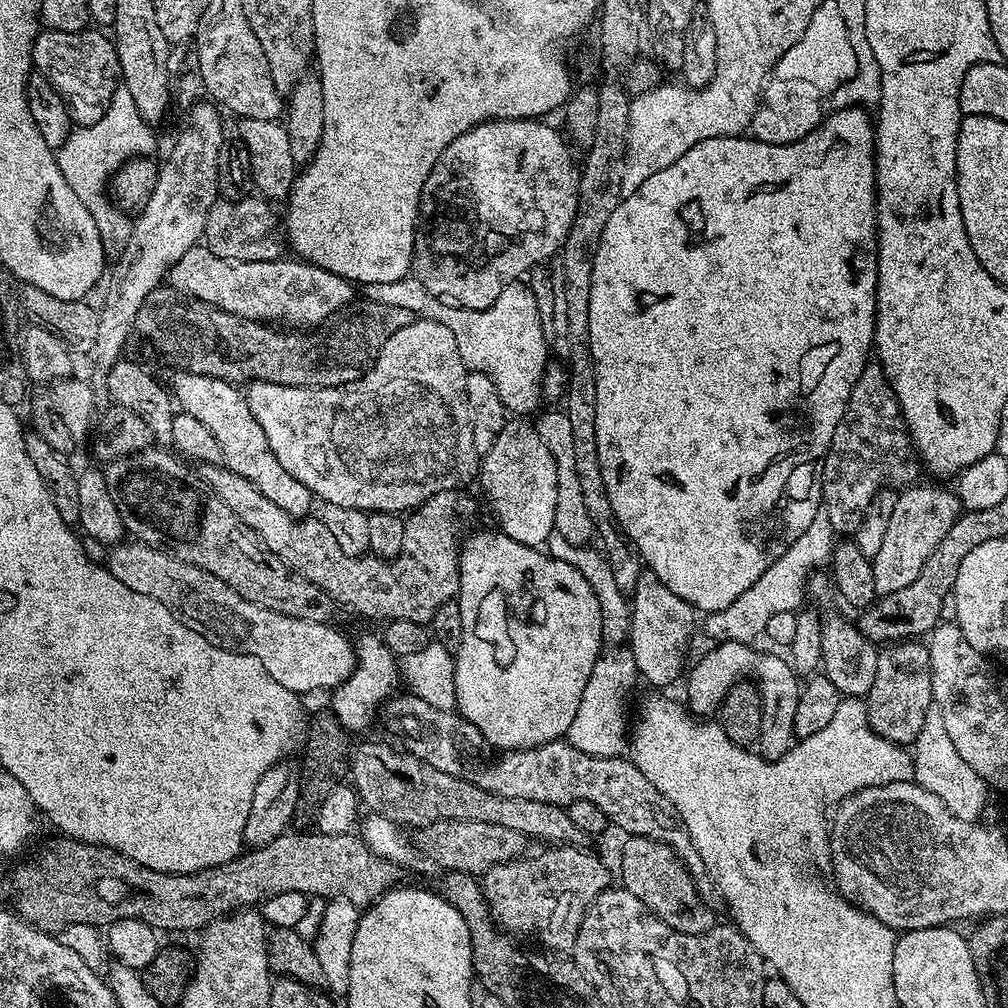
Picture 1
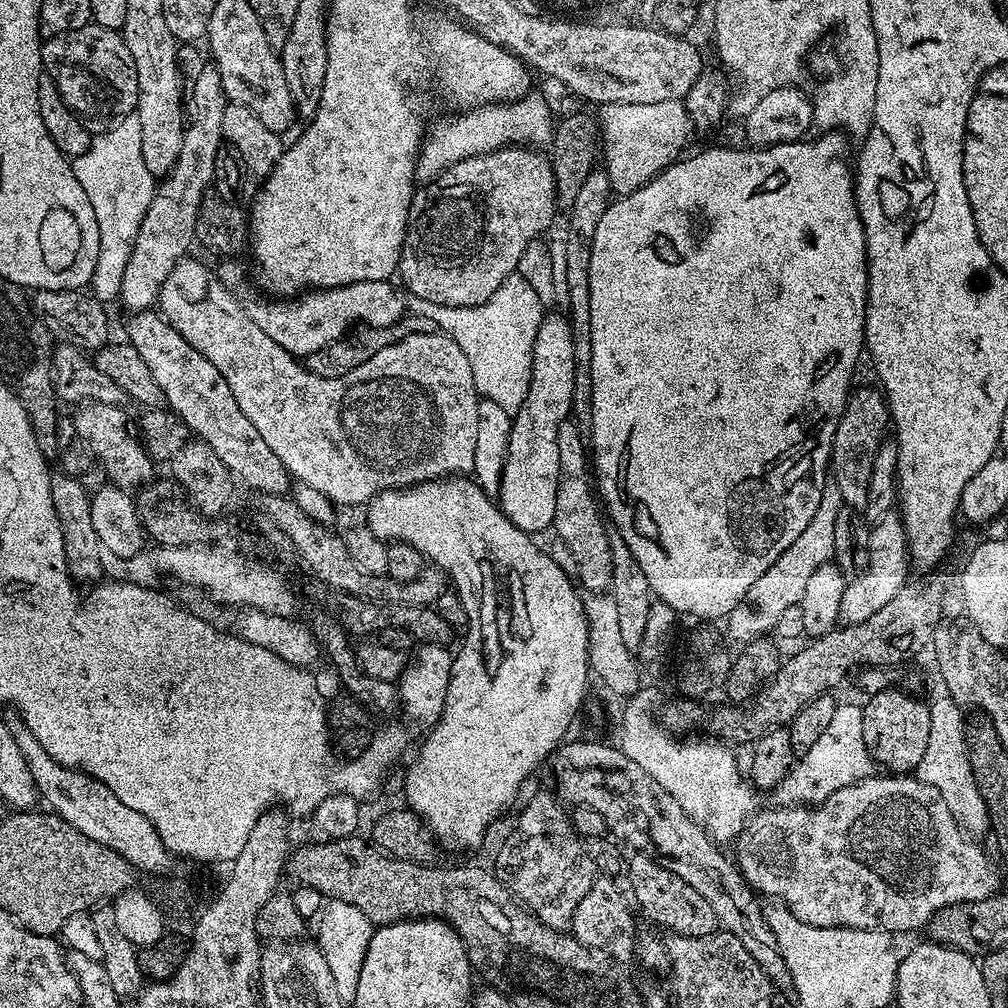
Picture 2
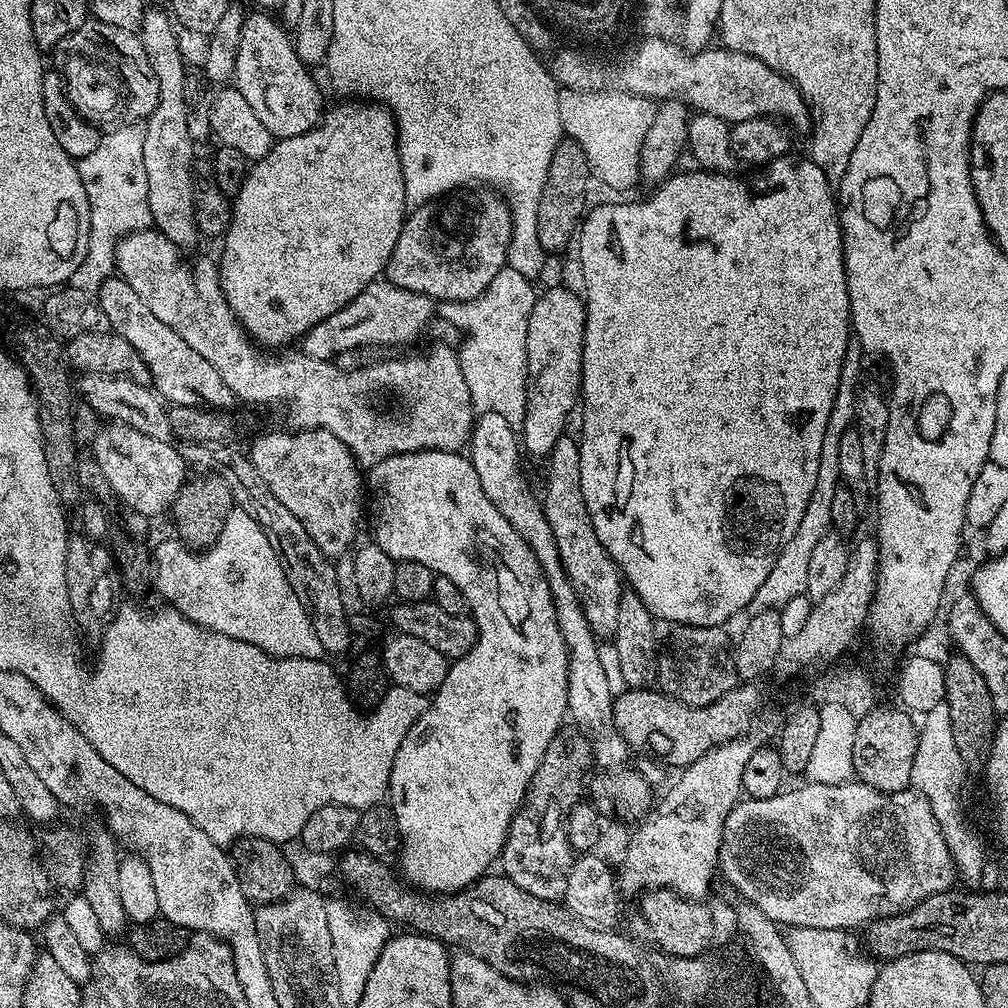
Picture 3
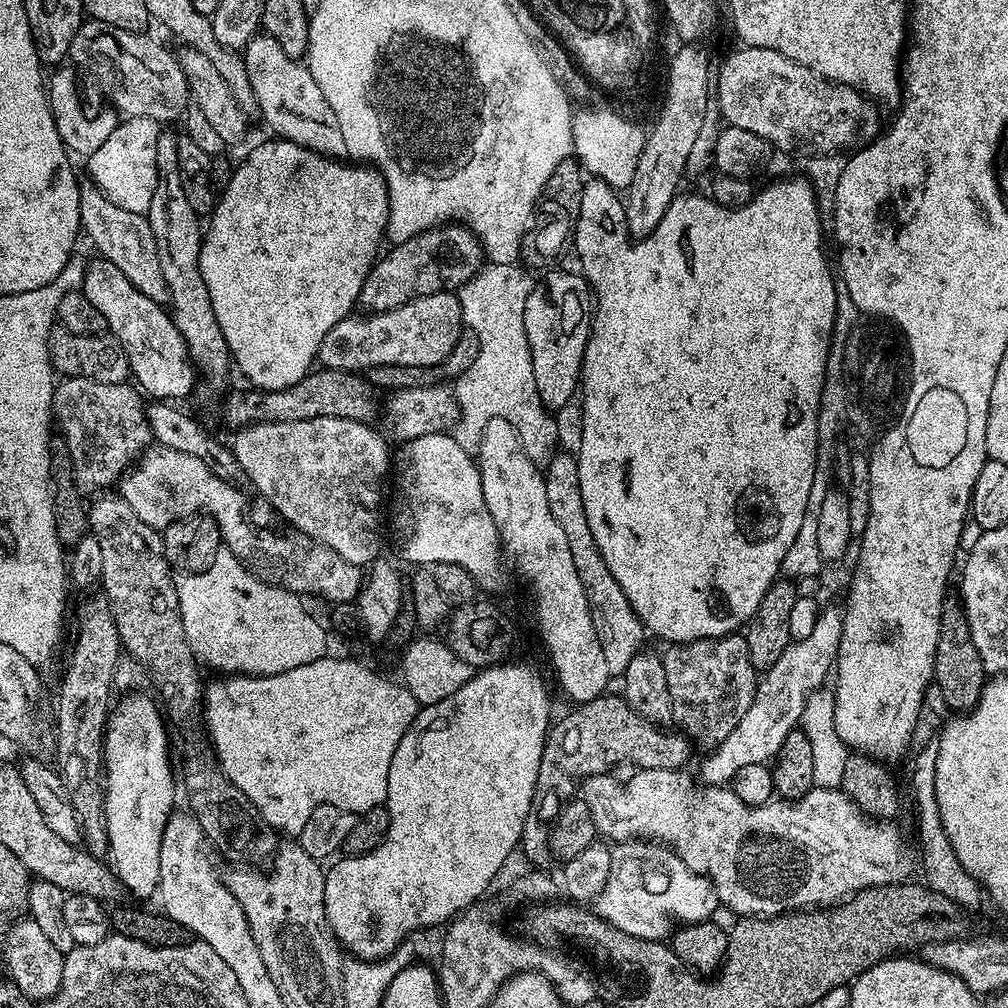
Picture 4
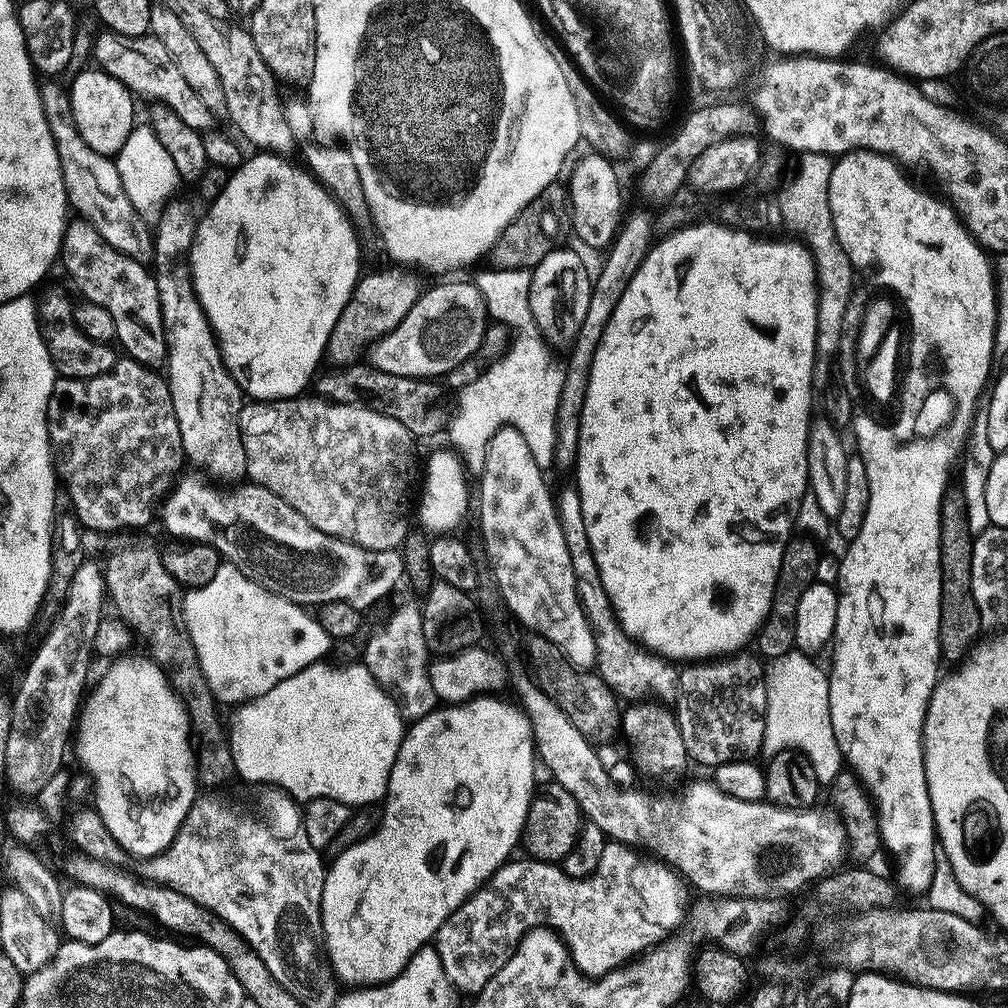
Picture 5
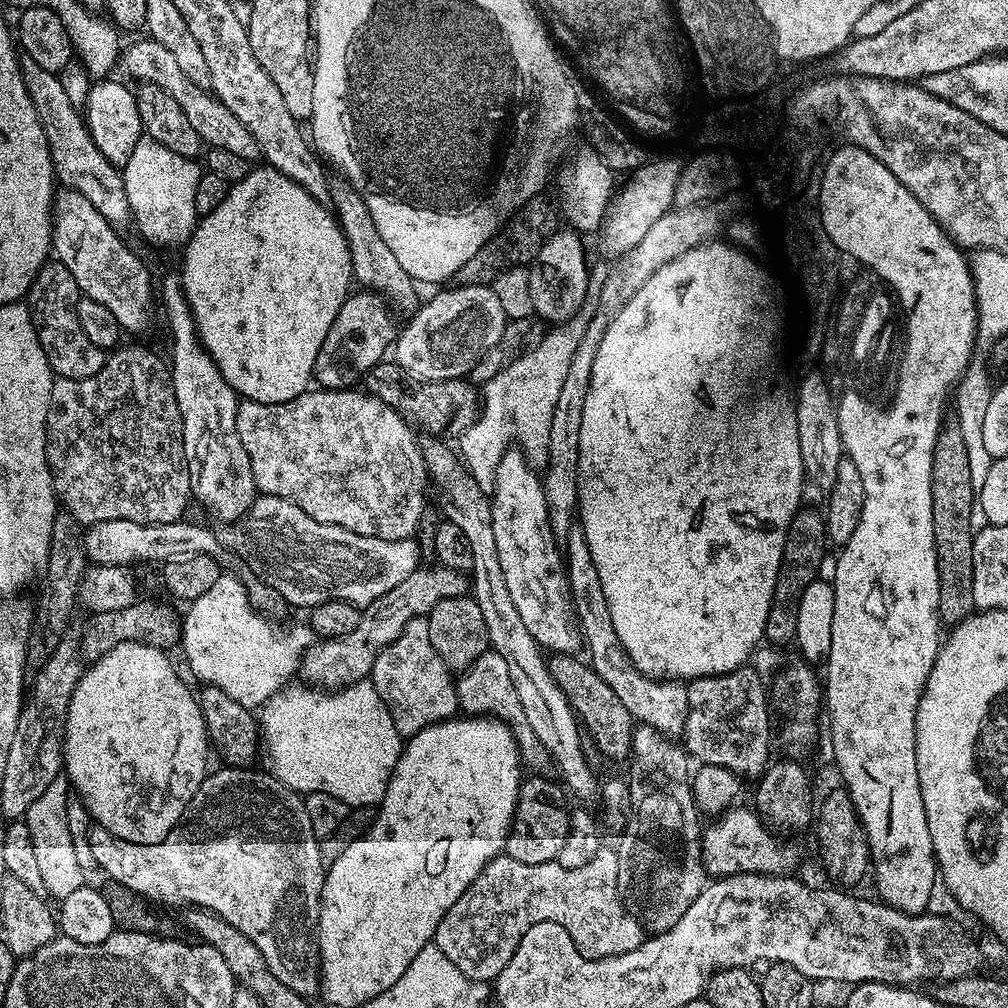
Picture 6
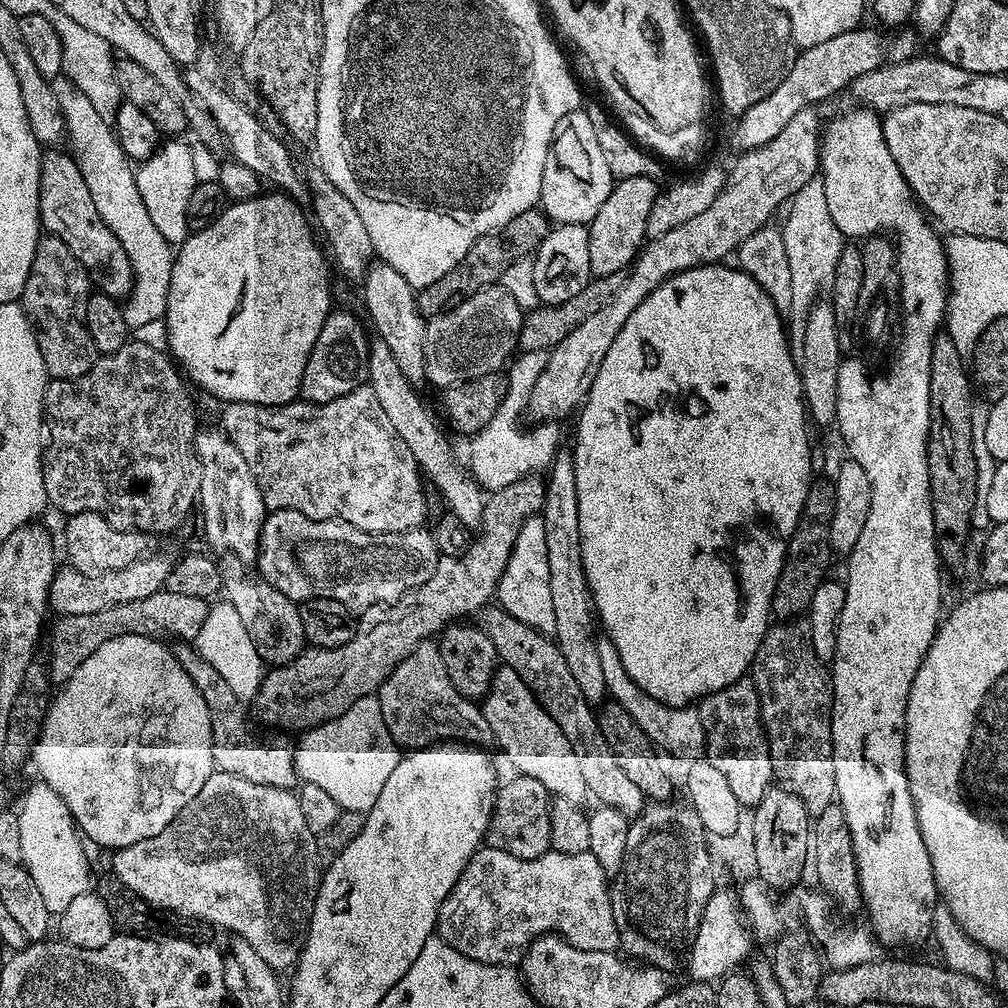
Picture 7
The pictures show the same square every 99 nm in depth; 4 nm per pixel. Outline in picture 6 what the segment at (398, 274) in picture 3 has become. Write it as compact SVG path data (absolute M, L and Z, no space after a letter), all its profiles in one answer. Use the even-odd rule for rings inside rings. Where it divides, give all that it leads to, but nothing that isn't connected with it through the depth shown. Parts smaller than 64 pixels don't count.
M356 290L349 294L334 317L330 330L326 330L322 350L318 350L315 383L320 383L317 385L324 390L348 390L359 385L356 383L369 375L367 372L383 358L384 351L393 347L398 335L398 324L392 321L391 315L393 313L389 305L377 293Z

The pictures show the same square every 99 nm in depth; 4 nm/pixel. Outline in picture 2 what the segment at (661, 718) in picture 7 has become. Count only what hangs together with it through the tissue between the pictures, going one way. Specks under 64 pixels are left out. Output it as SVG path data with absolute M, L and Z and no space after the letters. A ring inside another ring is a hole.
M571 419L560 423L556 431L558 442L558 462L560 463L560 530L554 534L559 543L570 550L570 558L574 558L574 572L579 583L600 594L612 587L612 554L614 545L608 541L608 532L604 529L605 517L596 510L597 499L590 483L590 464L586 459L586 444L580 438L580 432L572 425Z

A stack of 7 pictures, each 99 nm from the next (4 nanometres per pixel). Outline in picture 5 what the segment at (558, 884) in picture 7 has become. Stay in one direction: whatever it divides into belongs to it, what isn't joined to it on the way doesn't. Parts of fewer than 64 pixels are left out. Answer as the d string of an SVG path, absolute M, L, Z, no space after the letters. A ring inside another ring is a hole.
M608 842L597 868L584 879L568 877L559 863L547 864L544 860L531 858L516 859L509 859L508 863L503 864L436 931L436 953L440 956L446 978L457 993L481 992L486 982L490 982L490 978L494 978L494 974L506 966L520 945L520 939L531 928L553 930L564 941L580 972L588 978L599 978L608 972L617 971L633 958L667 941L667 936L683 922L684 911L688 908L689 889L680 873L668 867L663 860L645 858L637 849L629 848L626 844ZM584 944L592 944L592 956L583 956Z

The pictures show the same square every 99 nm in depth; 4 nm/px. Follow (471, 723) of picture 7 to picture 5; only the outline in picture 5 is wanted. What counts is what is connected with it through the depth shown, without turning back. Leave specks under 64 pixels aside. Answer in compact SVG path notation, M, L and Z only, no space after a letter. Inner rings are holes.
M400 604L367 640L362 662L399 706L405 721L421 720L437 707L438 699L427 676L430 651L424 640L421 605Z

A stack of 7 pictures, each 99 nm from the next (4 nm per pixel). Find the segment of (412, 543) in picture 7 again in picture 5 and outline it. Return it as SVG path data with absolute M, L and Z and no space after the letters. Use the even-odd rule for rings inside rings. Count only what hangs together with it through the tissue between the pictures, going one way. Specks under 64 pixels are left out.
M196 470L190 473L189 476L184 476L172 488L172 493L164 500L164 505L159 505L158 520L164 523L164 528L169 532L169 537L183 538L188 542L195 542L198 544L211 544L216 548L221 557L227 563L238 566L238 570L242 570L242 574L246 574L246 578L250 578L254 582L258 582L266 590L270 590L279 596L285 596L287 600L292 600L295 604L303 604L305 606L319 606L326 602L350 602L350 606L361 610L368 610L371 604L376 604L383 598L387 592L392 591L396 583L404 576L404 560L396 550L366 550L357 544L351 544L345 540L334 538L330 534L322 534L322 530L318 530L314 526L310 526L310 522L306 522L306 518L302 518L302 514L298 514L298 510L294 510L286 502L282 502L282 498L278 498L278 494L274 494L270 490L266 490L258 482L248 482L252 484L244 484L245 482L237 483L235 486L224 486L228 488L215 488L211 479L205 478L203 480L201 473Z

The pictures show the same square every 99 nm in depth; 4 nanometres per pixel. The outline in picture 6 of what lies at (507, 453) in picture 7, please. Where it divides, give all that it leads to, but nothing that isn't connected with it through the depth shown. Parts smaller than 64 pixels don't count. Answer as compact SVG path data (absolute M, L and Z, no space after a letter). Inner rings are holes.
M603 256L596 257L589 263L586 297L578 310L564 323L551 329L543 338L540 345L525 353L516 362L511 362L501 373L491 373L489 380L482 384L482 403L480 414L475 422L458 437L458 455L464 461L468 473L478 482L478 486L486 494L491 493L492 487L496 484L496 467L502 458L502 454L509 448L515 446L524 453L524 456L532 465L533 469L542 470L548 464L550 454L550 418L554 418L554 406L558 402L558 394L562 391L563 379L566 378L570 368L570 361L586 334L586 329L594 315L598 312L598 303L601 301L602 287L612 275L611 261Z

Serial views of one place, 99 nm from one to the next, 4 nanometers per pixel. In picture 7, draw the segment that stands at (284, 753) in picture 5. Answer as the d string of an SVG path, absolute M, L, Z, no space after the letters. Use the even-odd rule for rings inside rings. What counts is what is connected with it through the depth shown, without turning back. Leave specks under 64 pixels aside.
M376 694L354 702L350 710L307 729L301 736L300 745L297 743L294 748L297 777L303 783L327 790L343 811L370 811L402 755L401 747L386 730Z

